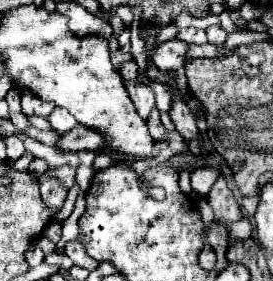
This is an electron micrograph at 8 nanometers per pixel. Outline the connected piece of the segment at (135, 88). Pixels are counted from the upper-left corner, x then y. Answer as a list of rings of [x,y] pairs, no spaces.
[[[135,79],[135,81],[125,81],[125,87],[127,87],[127,91],[129,91],[131,101],[133,101],[135,107],[137,107],[137,113],[139,113],[143,119],[147,119],[149,113],[151,113],[151,109],[155,107],[155,93],[153,93],[153,89],[151,89],[149,85],[137,81],[137,79]]]

